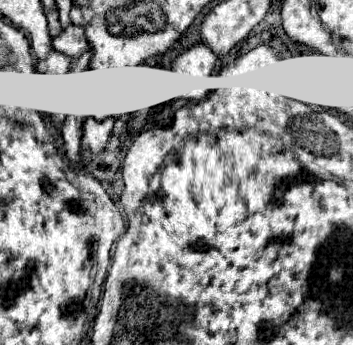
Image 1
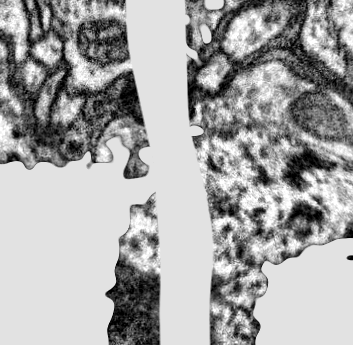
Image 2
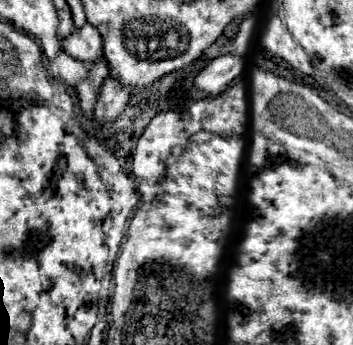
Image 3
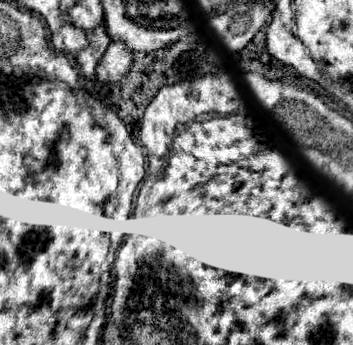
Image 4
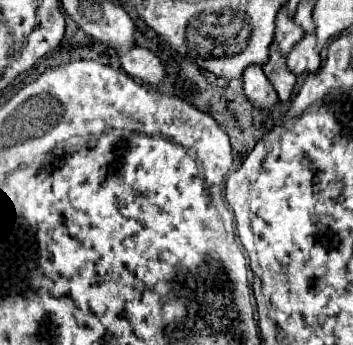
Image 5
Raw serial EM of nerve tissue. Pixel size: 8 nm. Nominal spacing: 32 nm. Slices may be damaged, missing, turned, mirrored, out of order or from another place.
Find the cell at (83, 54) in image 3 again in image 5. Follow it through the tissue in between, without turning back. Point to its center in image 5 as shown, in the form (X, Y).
(286, 35)

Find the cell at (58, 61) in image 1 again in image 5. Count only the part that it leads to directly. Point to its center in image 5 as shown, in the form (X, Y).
(303, 58)

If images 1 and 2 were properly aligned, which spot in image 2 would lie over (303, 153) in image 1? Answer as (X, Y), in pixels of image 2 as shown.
(307, 135)

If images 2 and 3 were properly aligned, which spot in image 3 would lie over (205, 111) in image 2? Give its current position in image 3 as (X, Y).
(203, 114)

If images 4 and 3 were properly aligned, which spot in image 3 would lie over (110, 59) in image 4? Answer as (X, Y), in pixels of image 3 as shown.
(108, 89)

